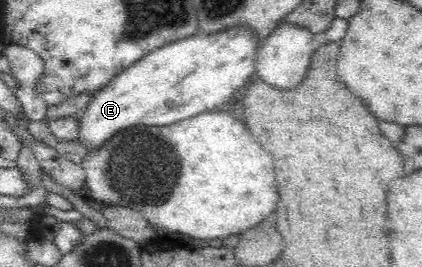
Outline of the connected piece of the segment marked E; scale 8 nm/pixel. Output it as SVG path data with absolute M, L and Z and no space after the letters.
M231 28L211 35L195 34L151 51L121 74L116 74L101 90L92 95L89 104L80 112L77 140L84 145L84 149L94 151L102 143L106 143L106 139L128 127L169 126L219 109L221 104L228 102L228 99L238 97L255 78L254 59L260 45L255 36L256 32L250 28Z

